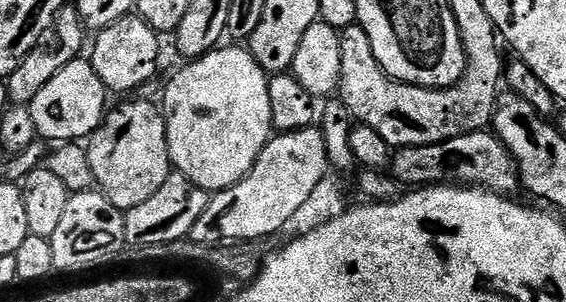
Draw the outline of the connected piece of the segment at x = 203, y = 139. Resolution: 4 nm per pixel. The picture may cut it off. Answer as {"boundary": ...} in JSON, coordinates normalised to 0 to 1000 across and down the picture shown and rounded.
{"boundary":[[[389,152],[348,199],[325,209],[325,225],[297,272],[284,341],[284,368],[295,394],[295,480],[304,546],[369,642],[410,623],[435,583],[482,447],[473,242],[465,235],[435,156],[408,156],[415,159]]]}

